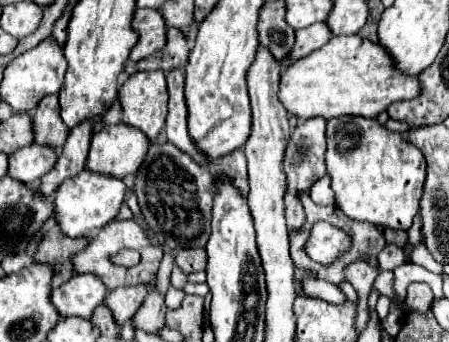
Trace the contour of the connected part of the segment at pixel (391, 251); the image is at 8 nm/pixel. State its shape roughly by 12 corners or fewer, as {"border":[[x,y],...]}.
{"border":[[387,244],[380,255],[380,269],[406,263],[404,249]]}

